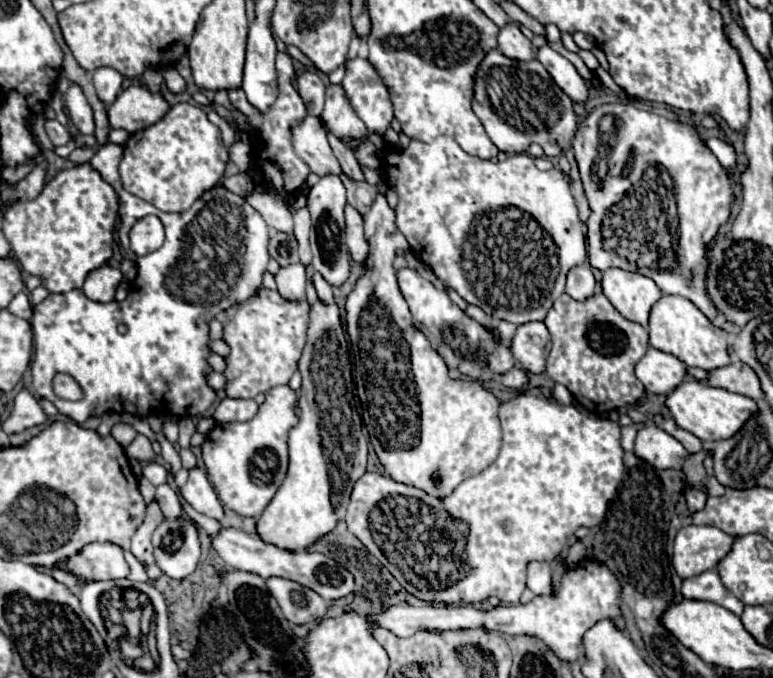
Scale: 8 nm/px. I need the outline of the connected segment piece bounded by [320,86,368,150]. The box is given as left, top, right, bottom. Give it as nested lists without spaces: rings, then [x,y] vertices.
[[[328,86],[326,88],[326,106],[324,106],[324,112],[320,118],[326,124],[326,128],[352,150],[368,134],[366,124],[354,112],[342,86]]]

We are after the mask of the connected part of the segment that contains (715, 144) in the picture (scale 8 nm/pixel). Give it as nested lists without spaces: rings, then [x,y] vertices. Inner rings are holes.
[[[708,138],[706,144],[708,144],[708,148],[716,154],[716,158],[720,160],[722,166],[730,168],[730,166],[736,164],[736,152],[734,152],[732,144],[728,144],[728,142],[720,140],[720,138]]]

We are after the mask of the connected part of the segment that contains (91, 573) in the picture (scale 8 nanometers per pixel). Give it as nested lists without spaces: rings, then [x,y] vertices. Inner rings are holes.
[[[112,542],[86,544],[78,554],[56,562],[56,568],[80,578],[82,586],[96,580],[126,578],[130,574],[130,566],[124,560],[122,548]]]

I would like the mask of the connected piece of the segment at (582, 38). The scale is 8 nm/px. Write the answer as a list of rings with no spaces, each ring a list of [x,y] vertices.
[[[574,32],[572,38],[574,38],[574,42],[578,44],[578,48],[584,48],[584,50],[592,50],[592,48],[596,48],[594,38],[588,36],[588,34],[584,34],[584,32]]]

